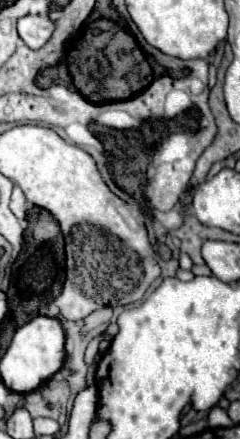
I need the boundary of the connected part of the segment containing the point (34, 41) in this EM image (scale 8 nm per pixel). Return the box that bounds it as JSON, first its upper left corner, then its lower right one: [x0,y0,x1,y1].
[18,16,56,50]

